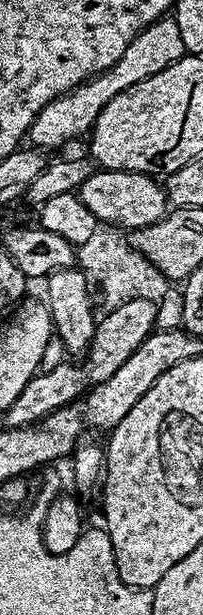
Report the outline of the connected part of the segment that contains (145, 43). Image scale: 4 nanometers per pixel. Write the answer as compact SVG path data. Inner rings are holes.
M175 18L156 19L141 35L134 37L130 45L126 45L126 53L111 69L97 75L95 79L88 80L87 83L81 83L75 91L50 101L50 105L46 105L42 113L38 113L38 117L32 122L31 146L36 149L60 147L83 131L84 134L91 132L92 122L96 120L98 113L102 113L106 101L118 97L118 93L130 89L138 81L146 81L146 77L162 73L162 69L174 65L179 59L183 59L185 54L182 32L179 31Z

